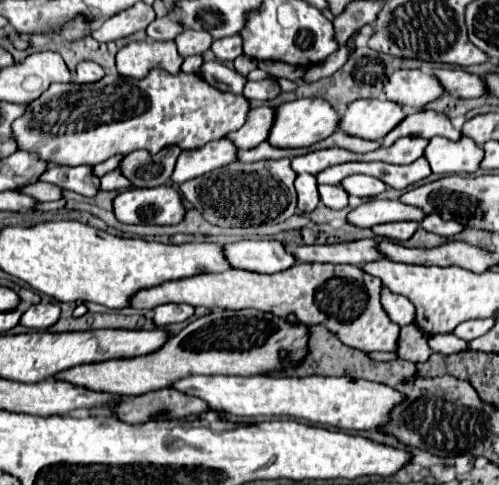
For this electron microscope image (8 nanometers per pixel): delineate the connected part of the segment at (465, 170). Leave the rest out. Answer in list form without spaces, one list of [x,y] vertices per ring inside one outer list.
[[[437,136],[429,140],[425,158],[435,174],[473,174],[483,160],[483,148],[465,136],[457,142]]]

